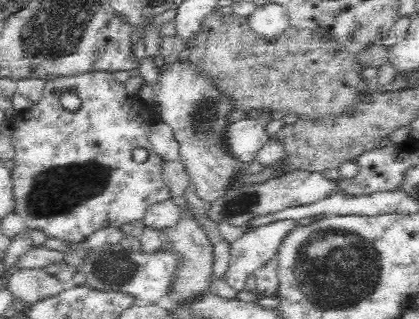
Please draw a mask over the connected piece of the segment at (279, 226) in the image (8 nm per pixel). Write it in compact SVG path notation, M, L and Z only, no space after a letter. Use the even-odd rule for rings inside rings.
M284 220L253 231L246 229L244 235L230 245L231 260L225 274L227 285L237 293L246 290L247 277L277 257L283 239L295 227L298 226L294 220Z

